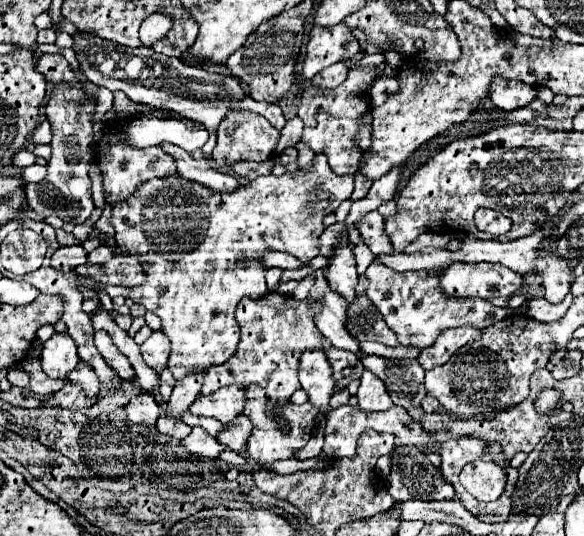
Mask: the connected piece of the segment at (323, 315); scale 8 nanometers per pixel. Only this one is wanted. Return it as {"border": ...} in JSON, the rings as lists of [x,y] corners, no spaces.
{"border":[[[314,270],[314,278],[316,278],[316,282],[310,288],[310,294],[306,300],[316,300],[322,304],[322,310],[314,316],[318,330],[336,348],[342,348],[348,352],[358,352],[358,342],[354,340],[354,336],[346,334],[346,328],[344,328],[346,308],[348,308],[346,300],[328,286],[322,270]]]}

